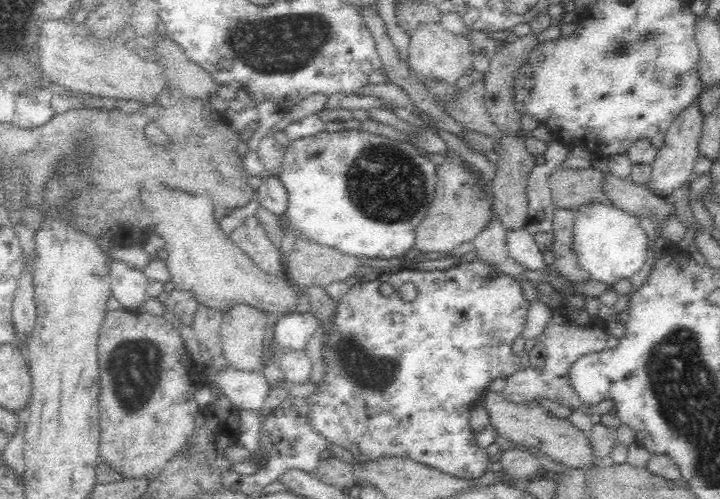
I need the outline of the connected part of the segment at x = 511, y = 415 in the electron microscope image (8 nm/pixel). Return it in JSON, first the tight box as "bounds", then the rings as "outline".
{"bounds":[482,391,602,470],"outline":[[[500,391],[486,393],[482,404],[488,410],[489,420],[494,423],[500,436],[519,445],[539,448],[557,464],[564,464],[570,469],[584,470],[597,466],[596,462],[602,460],[601,456],[597,456],[588,433],[572,425],[567,418],[561,419],[553,414],[547,414],[547,410],[541,404],[517,405],[504,399]]]}

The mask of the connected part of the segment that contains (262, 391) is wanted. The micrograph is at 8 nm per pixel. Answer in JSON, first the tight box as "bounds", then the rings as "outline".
{"bounds":[217,369,271,411],"outline":[[[228,369],[217,378],[217,382],[220,383],[221,389],[224,390],[226,396],[228,396],[234,404],[244,406],[246,410],[248,410],[248,408],[253,408],[254,410],[259,411],[260,408],[262,408],[264,401],[271,393],[271,386],[268,384],[266,375],[262,373],[261,369]]]}

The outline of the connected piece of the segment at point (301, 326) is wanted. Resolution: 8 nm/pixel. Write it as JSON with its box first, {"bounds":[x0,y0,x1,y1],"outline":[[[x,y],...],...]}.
{"bounds":[273,310,321,350],"outline":[[[307,310],[306,312],[288,312],[273,325],[276,330],[278,343],[282,347],[292,347],[303,350],[310,338],[316,333],[321,318],[317,315],[317,310]]]}

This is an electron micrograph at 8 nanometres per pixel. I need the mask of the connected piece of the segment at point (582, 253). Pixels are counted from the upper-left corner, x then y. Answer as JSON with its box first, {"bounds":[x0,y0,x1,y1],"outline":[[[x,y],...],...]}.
{"bounds":[572,203,646,286],"outline":[[[580,203],[573,210],[572,251],[577,262],[590,277],[610,286],[615,281],[629,279],[644,265],[646,236],[635,215],[608,203]]]}

